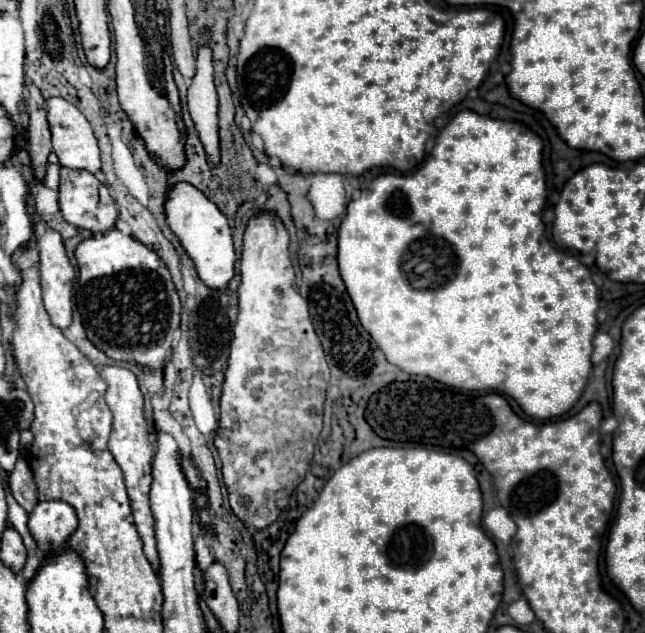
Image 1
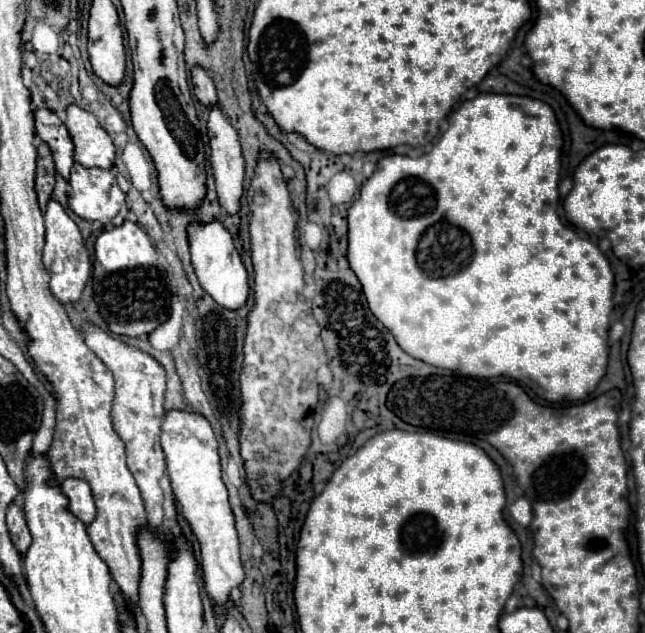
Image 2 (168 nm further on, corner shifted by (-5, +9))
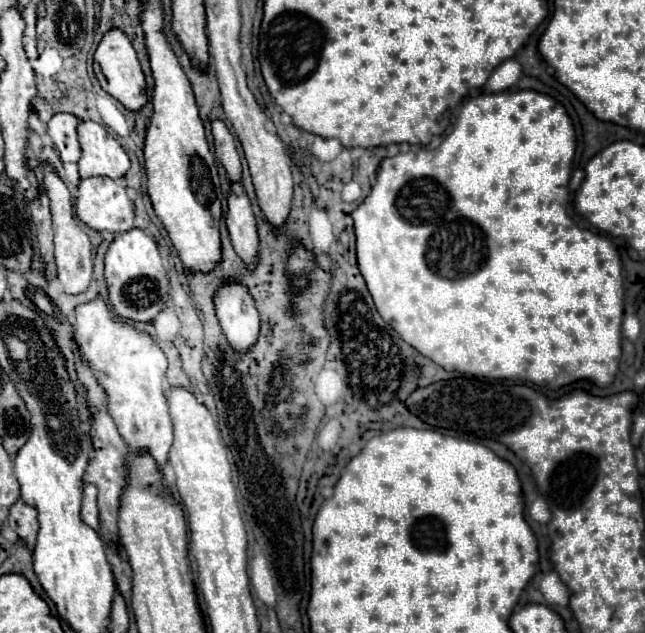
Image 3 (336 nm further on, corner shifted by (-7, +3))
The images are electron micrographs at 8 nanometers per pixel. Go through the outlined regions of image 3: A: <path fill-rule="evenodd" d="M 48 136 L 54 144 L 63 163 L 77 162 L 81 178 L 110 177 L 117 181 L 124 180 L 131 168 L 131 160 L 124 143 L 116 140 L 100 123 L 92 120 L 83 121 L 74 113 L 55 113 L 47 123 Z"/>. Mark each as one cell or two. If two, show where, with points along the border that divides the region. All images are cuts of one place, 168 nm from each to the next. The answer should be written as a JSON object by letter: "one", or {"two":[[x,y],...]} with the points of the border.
{"A":{"two":[[81,120],[76,128],[80,148],[80,156],[77,162]]}}

